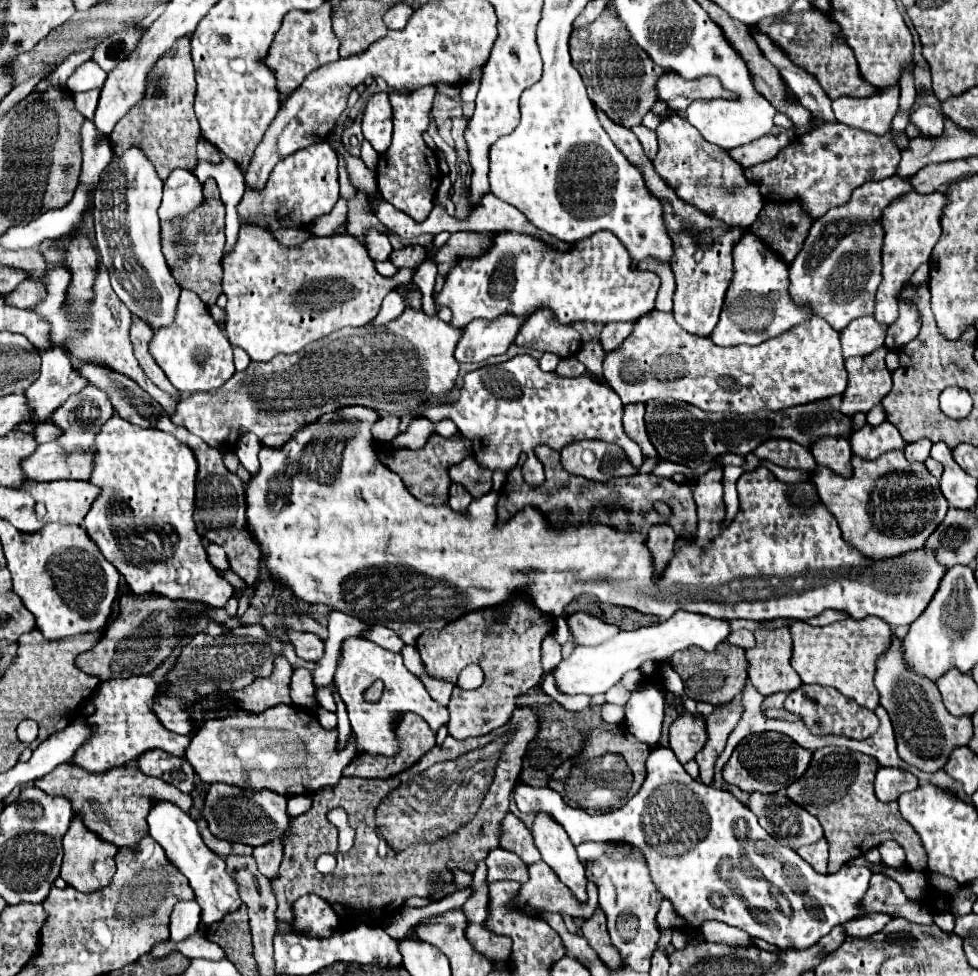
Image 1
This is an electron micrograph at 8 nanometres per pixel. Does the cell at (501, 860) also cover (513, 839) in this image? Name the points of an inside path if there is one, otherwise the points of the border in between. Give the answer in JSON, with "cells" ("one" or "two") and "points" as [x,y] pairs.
{"cells":"two","points":[[499,846],[502,849],[515,853],[518,857],[520,857],[522,861],[524,861],[524,863],[526,863],[526,865],[529,866]]}

